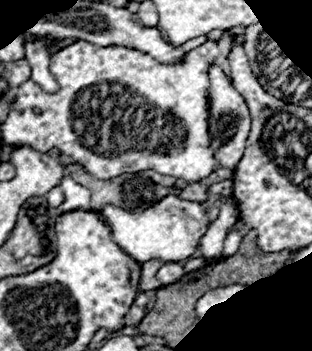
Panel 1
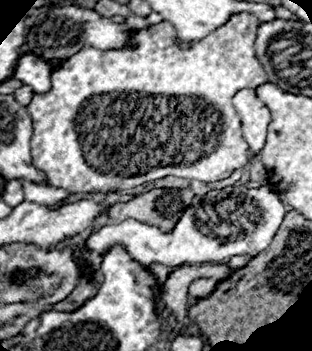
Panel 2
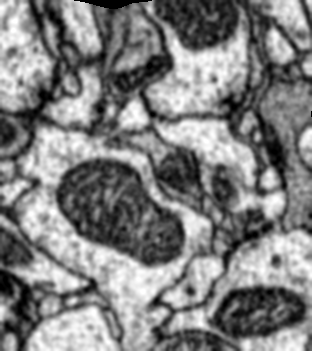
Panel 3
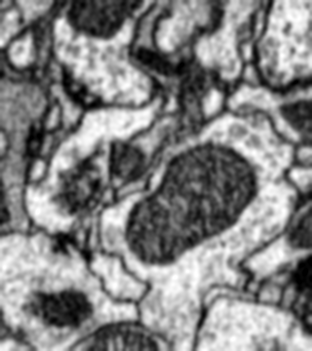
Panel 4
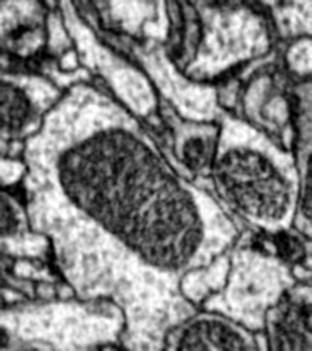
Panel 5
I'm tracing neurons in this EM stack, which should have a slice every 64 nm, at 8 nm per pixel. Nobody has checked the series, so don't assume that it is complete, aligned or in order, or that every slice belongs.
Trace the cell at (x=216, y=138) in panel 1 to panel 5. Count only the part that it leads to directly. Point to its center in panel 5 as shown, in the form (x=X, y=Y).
(x=197, y=284)

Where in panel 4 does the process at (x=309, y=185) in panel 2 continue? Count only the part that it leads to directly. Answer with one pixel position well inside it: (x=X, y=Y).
(x=25, y=275)

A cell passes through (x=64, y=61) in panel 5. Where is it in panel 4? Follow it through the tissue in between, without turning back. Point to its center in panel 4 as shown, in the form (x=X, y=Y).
(x=249, y=74)

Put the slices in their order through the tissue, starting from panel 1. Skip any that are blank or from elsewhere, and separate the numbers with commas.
1, 3, 4, 2, 5

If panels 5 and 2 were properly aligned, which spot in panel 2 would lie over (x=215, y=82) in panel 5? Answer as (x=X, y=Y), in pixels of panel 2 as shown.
(x=138, y=271)

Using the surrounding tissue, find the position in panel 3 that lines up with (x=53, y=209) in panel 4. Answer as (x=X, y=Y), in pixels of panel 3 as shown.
(x=258, y=213)

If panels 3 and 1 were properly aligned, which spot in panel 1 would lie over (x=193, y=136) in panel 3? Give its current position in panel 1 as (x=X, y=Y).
(x=126, y=228)

